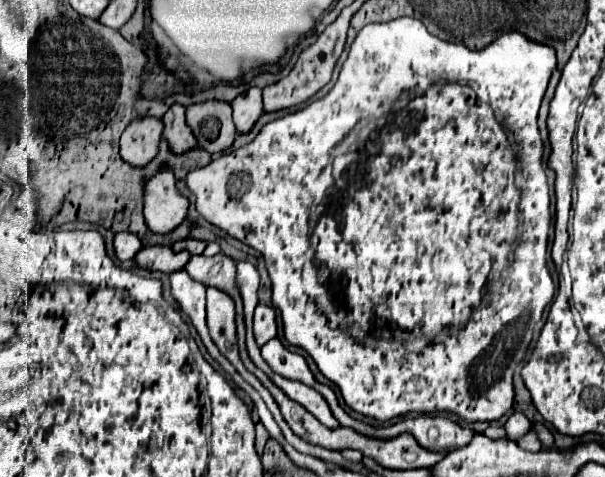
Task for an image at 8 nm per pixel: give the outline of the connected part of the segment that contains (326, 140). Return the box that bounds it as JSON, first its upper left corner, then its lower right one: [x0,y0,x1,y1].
[187,18,557,422]

